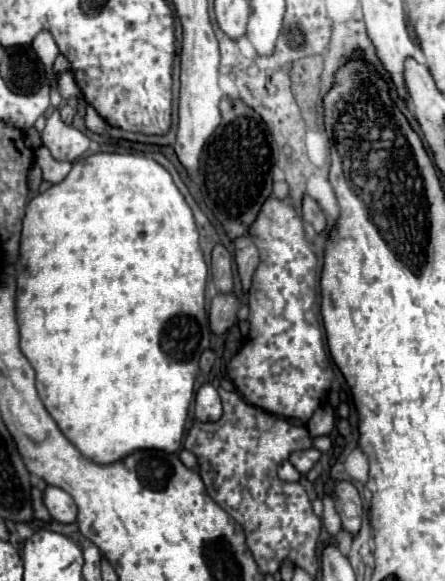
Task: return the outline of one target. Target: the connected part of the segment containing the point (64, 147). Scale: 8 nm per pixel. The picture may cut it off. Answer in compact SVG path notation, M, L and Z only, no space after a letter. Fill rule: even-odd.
M55 108L55 112L47 118L47 126L41 132L41 138L55 160L75 162L89 148L89 138L77 128L65 124L59 116L59 108Z

